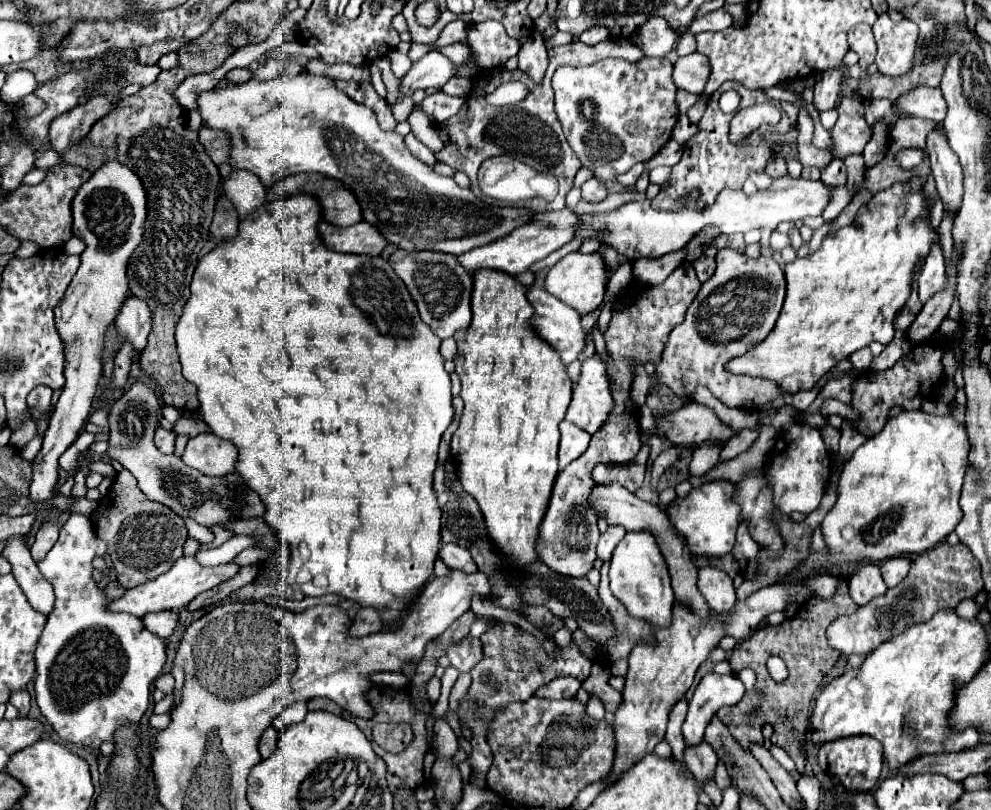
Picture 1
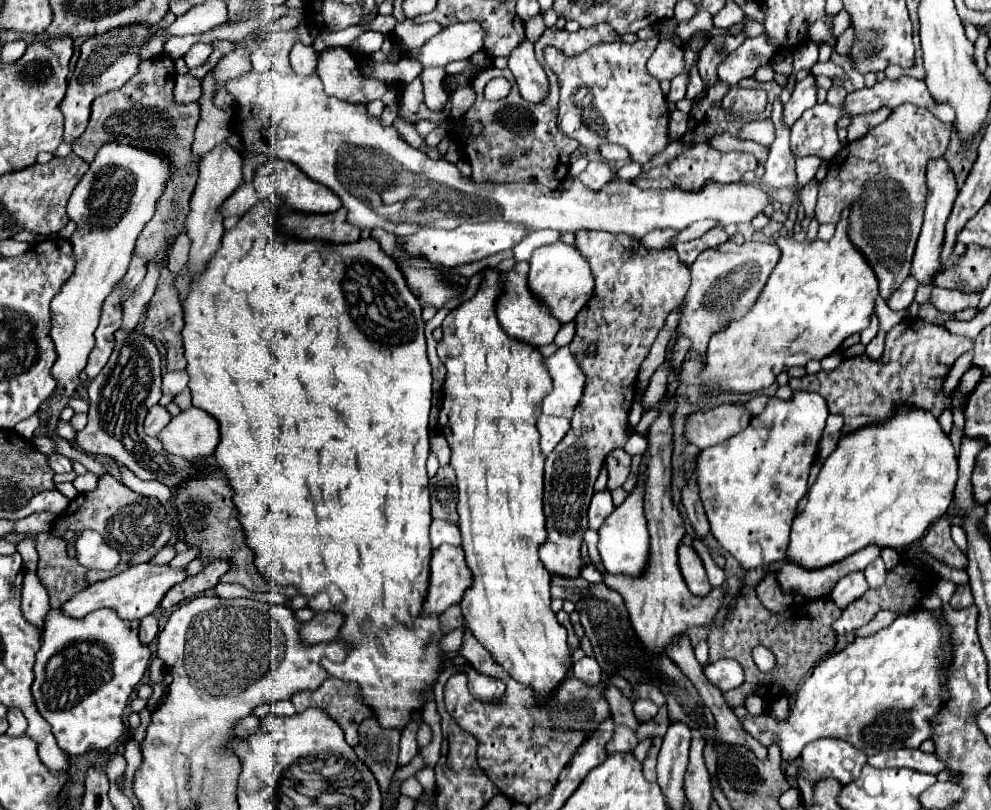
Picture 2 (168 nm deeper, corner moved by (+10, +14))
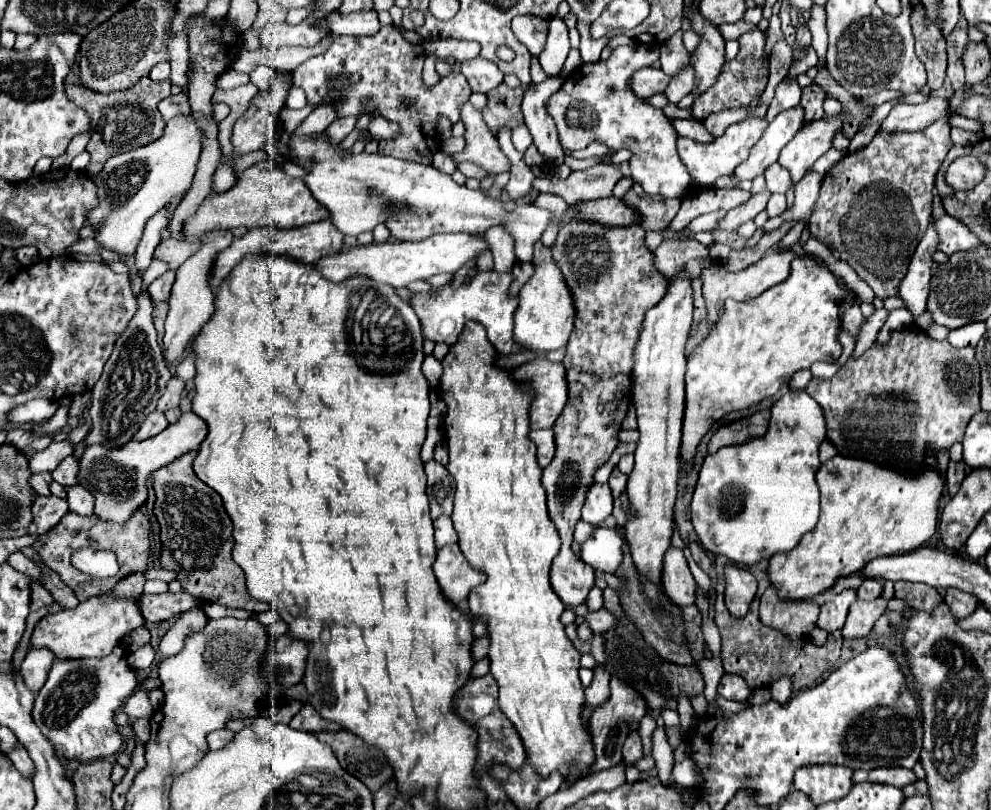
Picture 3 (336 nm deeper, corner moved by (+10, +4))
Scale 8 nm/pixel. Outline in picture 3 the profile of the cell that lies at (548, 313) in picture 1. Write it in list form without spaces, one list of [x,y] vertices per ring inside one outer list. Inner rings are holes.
[[[486,271],[472,277],[468,285],[462,285],[458,289],[444,289],[436,297],[432,293],[416,293],[412,299],[412,307],[420,317],[422,333],[426,339],[438,343],[456,343],[458,335],[462,333],[462,327],[466,321],[474,319],[486,327],[490,343],[496,347],[502,355],[512,355],[526,351],[518,343],[514,343],[512,331],[514,331],[514,313],[518,307],[518,295],[510,295],[510,283],[512,273],[498,273],[498,271]]]

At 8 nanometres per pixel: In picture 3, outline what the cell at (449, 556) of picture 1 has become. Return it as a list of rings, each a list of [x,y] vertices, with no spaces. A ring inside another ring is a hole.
[[[442,515],[442,519],[436,519],[434,521],[434,531],[436,531],[436,547],[438,549],[458,543],[458,533],[456,533],[450,517]]]

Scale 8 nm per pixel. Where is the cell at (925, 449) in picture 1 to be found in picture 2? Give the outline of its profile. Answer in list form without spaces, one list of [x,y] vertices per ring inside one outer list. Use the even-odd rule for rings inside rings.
[[[898,405],[898,413],[886,421],[886,425],[874,425],[874,429],[858,429],[858,433],[842,435],[836,449],[822,463],[822,469],[810,487],[804,511],[800,511],[792,523],[786,561],[804,569],[822,569],[868,545],[904,551],[914,541],[920,541],[924,531],[948,511],[954,495],[956,471],[958,461],[952,443],[942,433],[938,419],[922,409]]]

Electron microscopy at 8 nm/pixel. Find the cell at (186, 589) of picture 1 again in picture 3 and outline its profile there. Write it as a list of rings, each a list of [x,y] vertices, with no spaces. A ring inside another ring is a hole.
[[[90,597],[74,609],[62,609],[58,613],[46,615],[34,629],[30,647],[48,647],[60,659],[80,659],[80,657],[102,657],[112,651],[112,647],[122,641],[130,631],[146,625],[142,613],[138,611],[138,597]]]

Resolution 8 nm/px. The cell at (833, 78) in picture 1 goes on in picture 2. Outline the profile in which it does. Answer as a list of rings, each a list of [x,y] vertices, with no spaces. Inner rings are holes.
[[[808,75],[804,81],[796,83],[790,101],[784,105],[784,111],[782,111],[784,125],[792,125],[814,103],[816,103],[816,81],[814,81],[814,75]]]

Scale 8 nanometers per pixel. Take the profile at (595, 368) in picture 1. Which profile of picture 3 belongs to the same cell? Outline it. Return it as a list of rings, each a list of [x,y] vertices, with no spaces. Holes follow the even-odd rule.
[[[544,355],[528,361],[512,371],[514,379],[530,379],[536,397],[530,405],[530,429],[550,429],[554,427],[558,413],[568,401],[566,369],[562,363],[552,363]]]

